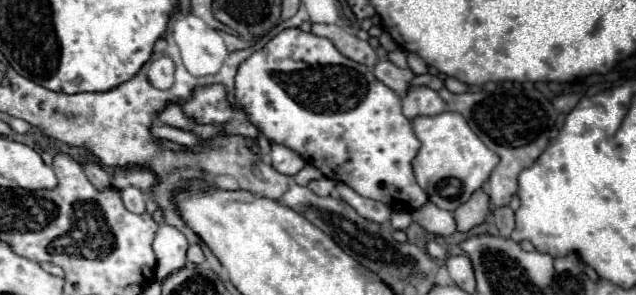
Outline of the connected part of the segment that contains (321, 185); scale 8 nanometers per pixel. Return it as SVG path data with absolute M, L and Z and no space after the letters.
M322 177L322 179L316 179L316 181L310 181L310 185L308 185L314 193L318 193L320 197L328 197L330 193L332 193L332 189L336 187L336 183L332 181L332 179L328 179L328 177Z

